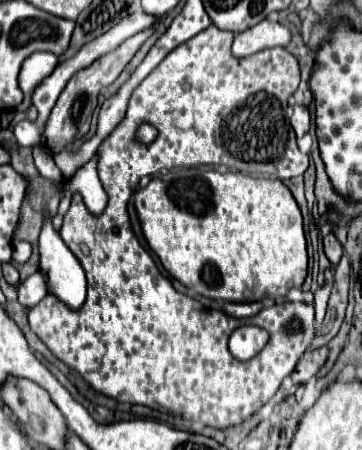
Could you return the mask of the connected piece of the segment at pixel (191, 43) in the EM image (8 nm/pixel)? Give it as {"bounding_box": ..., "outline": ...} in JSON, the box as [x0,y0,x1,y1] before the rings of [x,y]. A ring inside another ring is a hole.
{"bounding_box":[29,25,311,429],"outline":[[[211,25],[173,49],[133,91],[127,119],[115,127],[97,149],[97,173],[109,195],[109,209],[105,209],[99,217],[93,217],[85,209],[81,197],[73,195],[71,207],[59,231],[67,247],[85,269],[87,299],[77,311],[29,311],[29,325],[33,333],[57,359],[75,369],[95,391],[121,403],[137,403],[153,409],[163,407],[167,411],[181,413],[189,421],[201,421],[205,425],[213,425],[213,429],[227,429],[253,417],[277,393],[281,381],[295,369],[297,361],[311,343],[311,305],[281,303],[261,309],[251,319],[237,319],[227,317],[227,313],[221,311],[207,311],[199,301],[175,291],[171,281],[159,273],[153,257],[139,245],[131,229],[127,203],[141,177],[173,167],[225,165],[241,173],[251,173],[257,169],[267,171],[279,179],[303,175],[309,167],[309,157],[299,151],[295,133],[285,115],[287,99],[297,91],[299,81],[299,63],[287,49],[263,49],[251,57],[235,59],[231,55],[231,31],[221,31]],[[135,117],[157,117],[159,135],[149,147],[135,141]],[[293,319],[301,323],[301,331],[297,333],[287,329]],[[243,323],[253,323],[269,333],[267,345],[249,363],[233,359],[227,349],[229,335]]]}

